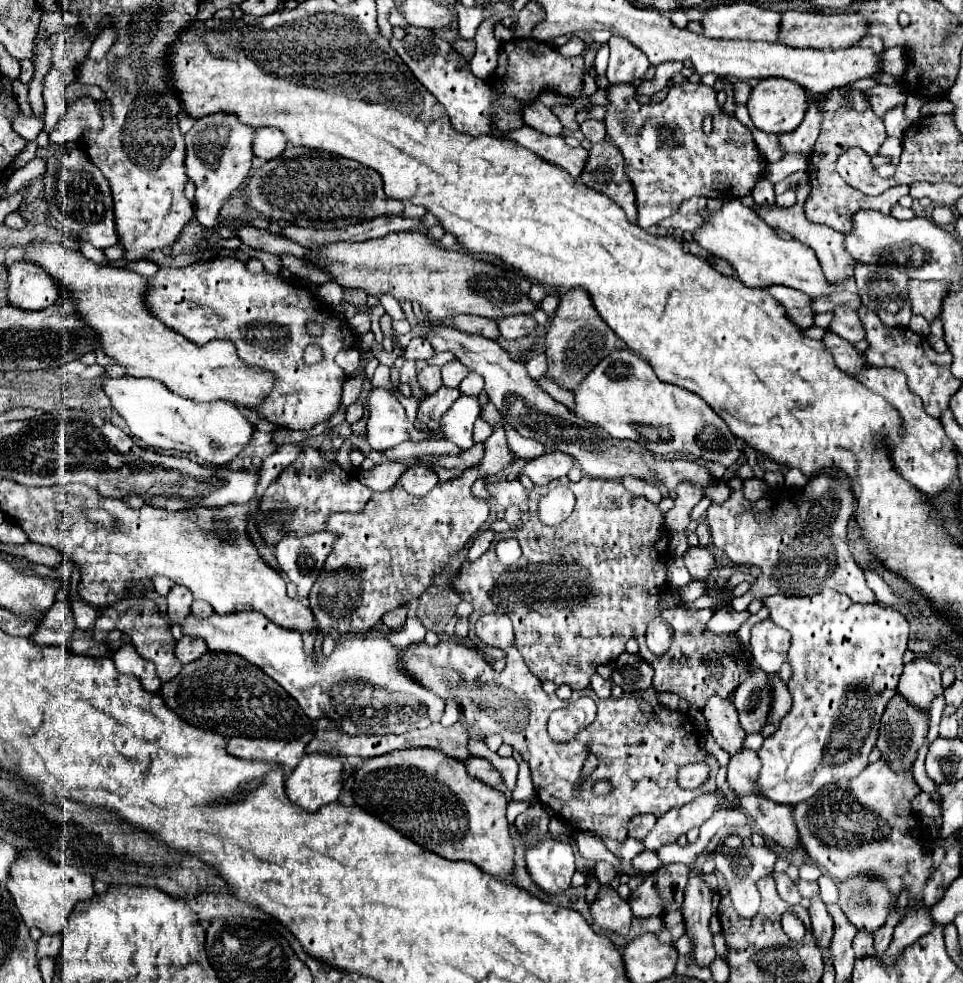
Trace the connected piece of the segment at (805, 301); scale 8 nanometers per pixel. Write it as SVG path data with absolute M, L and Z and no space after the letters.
M773 285L767 287L767 291L785 307L785 315L789 321L793 321L799 327L811 327L813 325L813 311L809 307L809 297L801 291L793 291L789 287Z

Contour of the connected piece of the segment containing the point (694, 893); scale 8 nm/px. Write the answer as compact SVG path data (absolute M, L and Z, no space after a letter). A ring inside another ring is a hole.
M693 869L685 887L685 901L681 907L685 919L685 935L691 939L693 963L697 967L709 967L717 957L713 947L713 933L709 929L711 911L711 887L703 881L703 871Z

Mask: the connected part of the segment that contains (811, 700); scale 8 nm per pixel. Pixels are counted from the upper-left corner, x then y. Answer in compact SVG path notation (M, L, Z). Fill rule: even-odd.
M825 589L811 597L771 595L763 601L769 607L771 619L787 629L793 637L789 649L789 663L793 677L787 683L793 697L791 711L781 719L777 731L765 737L759 749L759 781L755 793L781 805L797 805L821 787L837 783L839 779L857 777L867 767L867 757L877 741L879 721L885 705L897 693L897 681L903 671L903 653L907 649L909 623L891 607L879 603L853 603L847 595Z

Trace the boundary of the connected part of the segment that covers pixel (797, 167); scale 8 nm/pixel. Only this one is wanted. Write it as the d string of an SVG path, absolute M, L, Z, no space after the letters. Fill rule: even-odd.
M787 153L787 155L777 163L781 169L779 169L777 173L771 173L771 169L767 169L765 179L769 179L771 183L779 183L779 181L783 181L785 177L789 177L791 173L801 171L801 169L807 169L807 161L809 161L809 157L803 155L803 153Z

